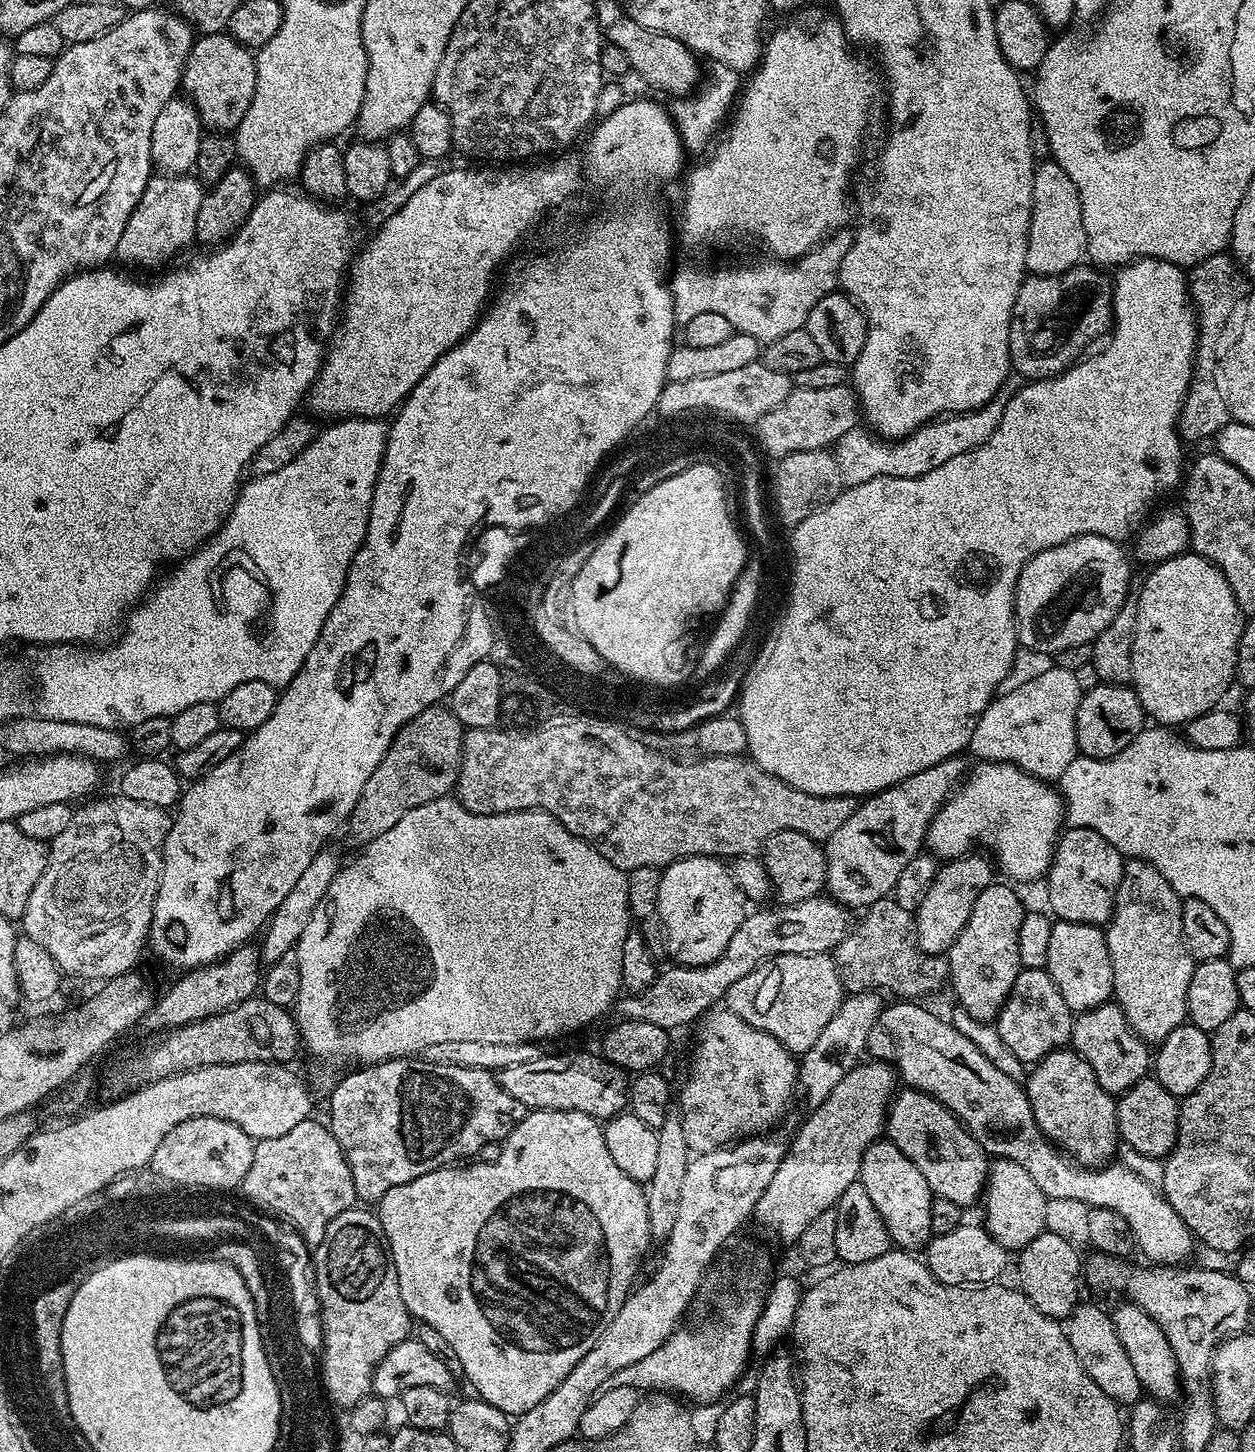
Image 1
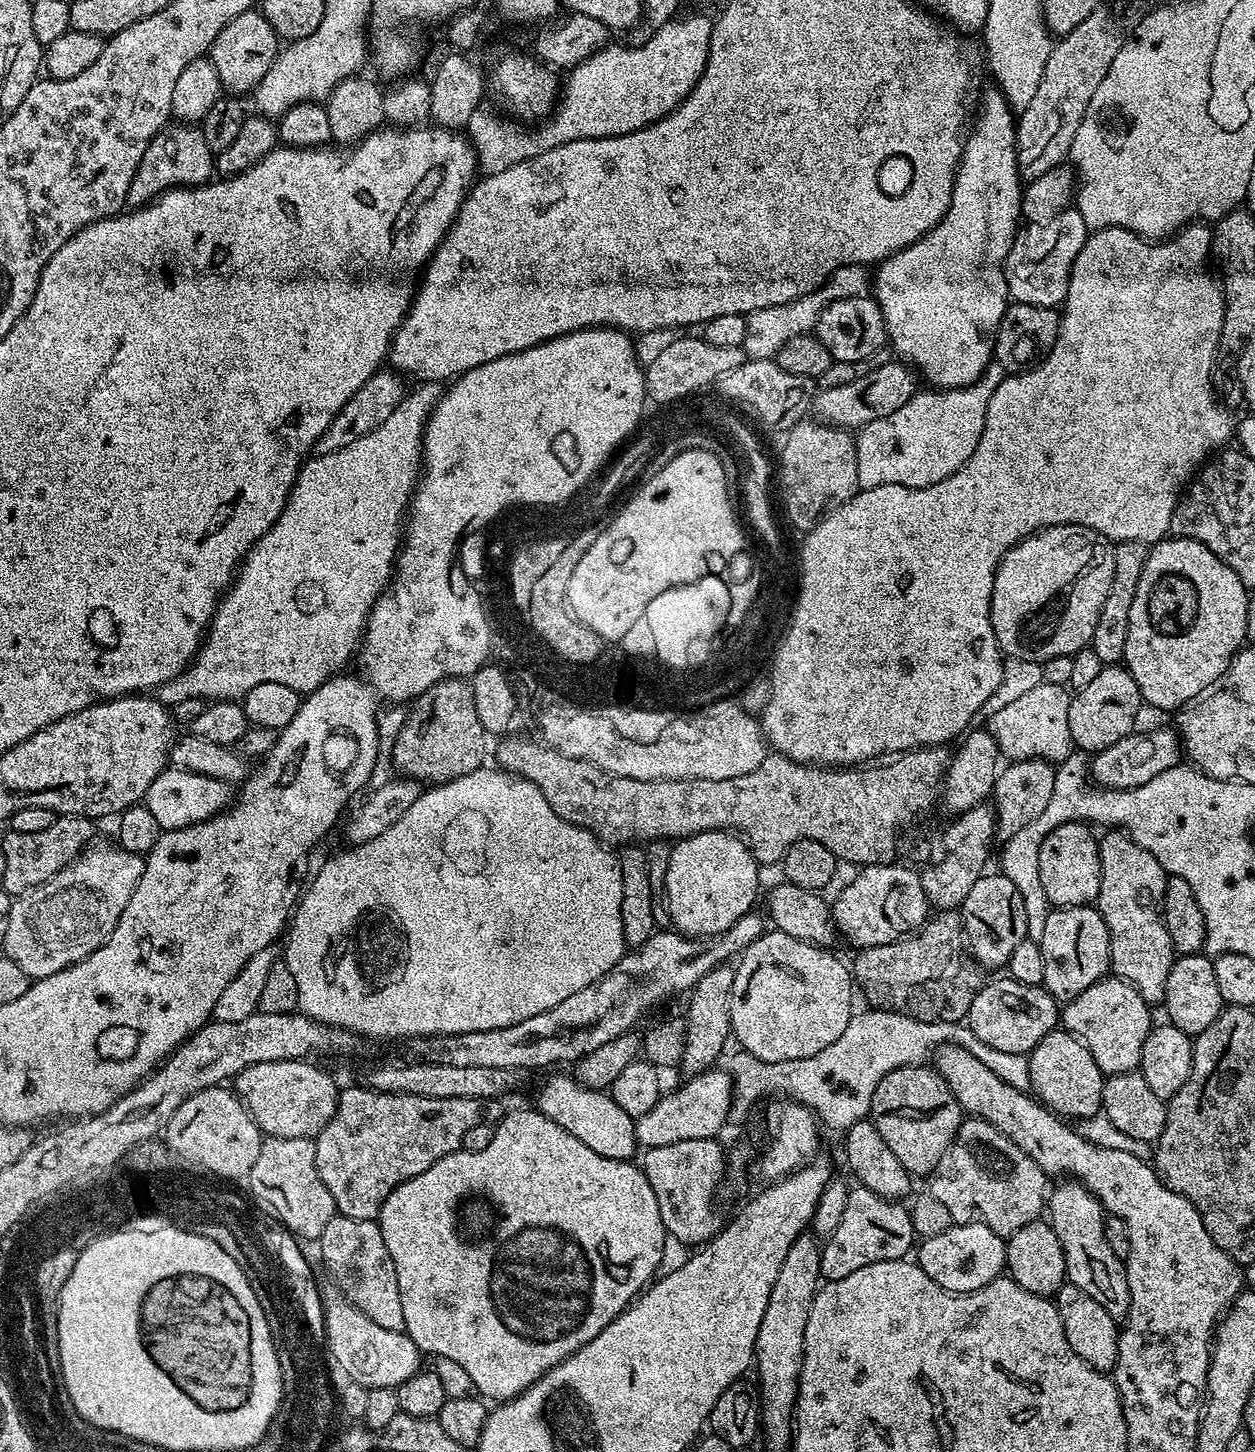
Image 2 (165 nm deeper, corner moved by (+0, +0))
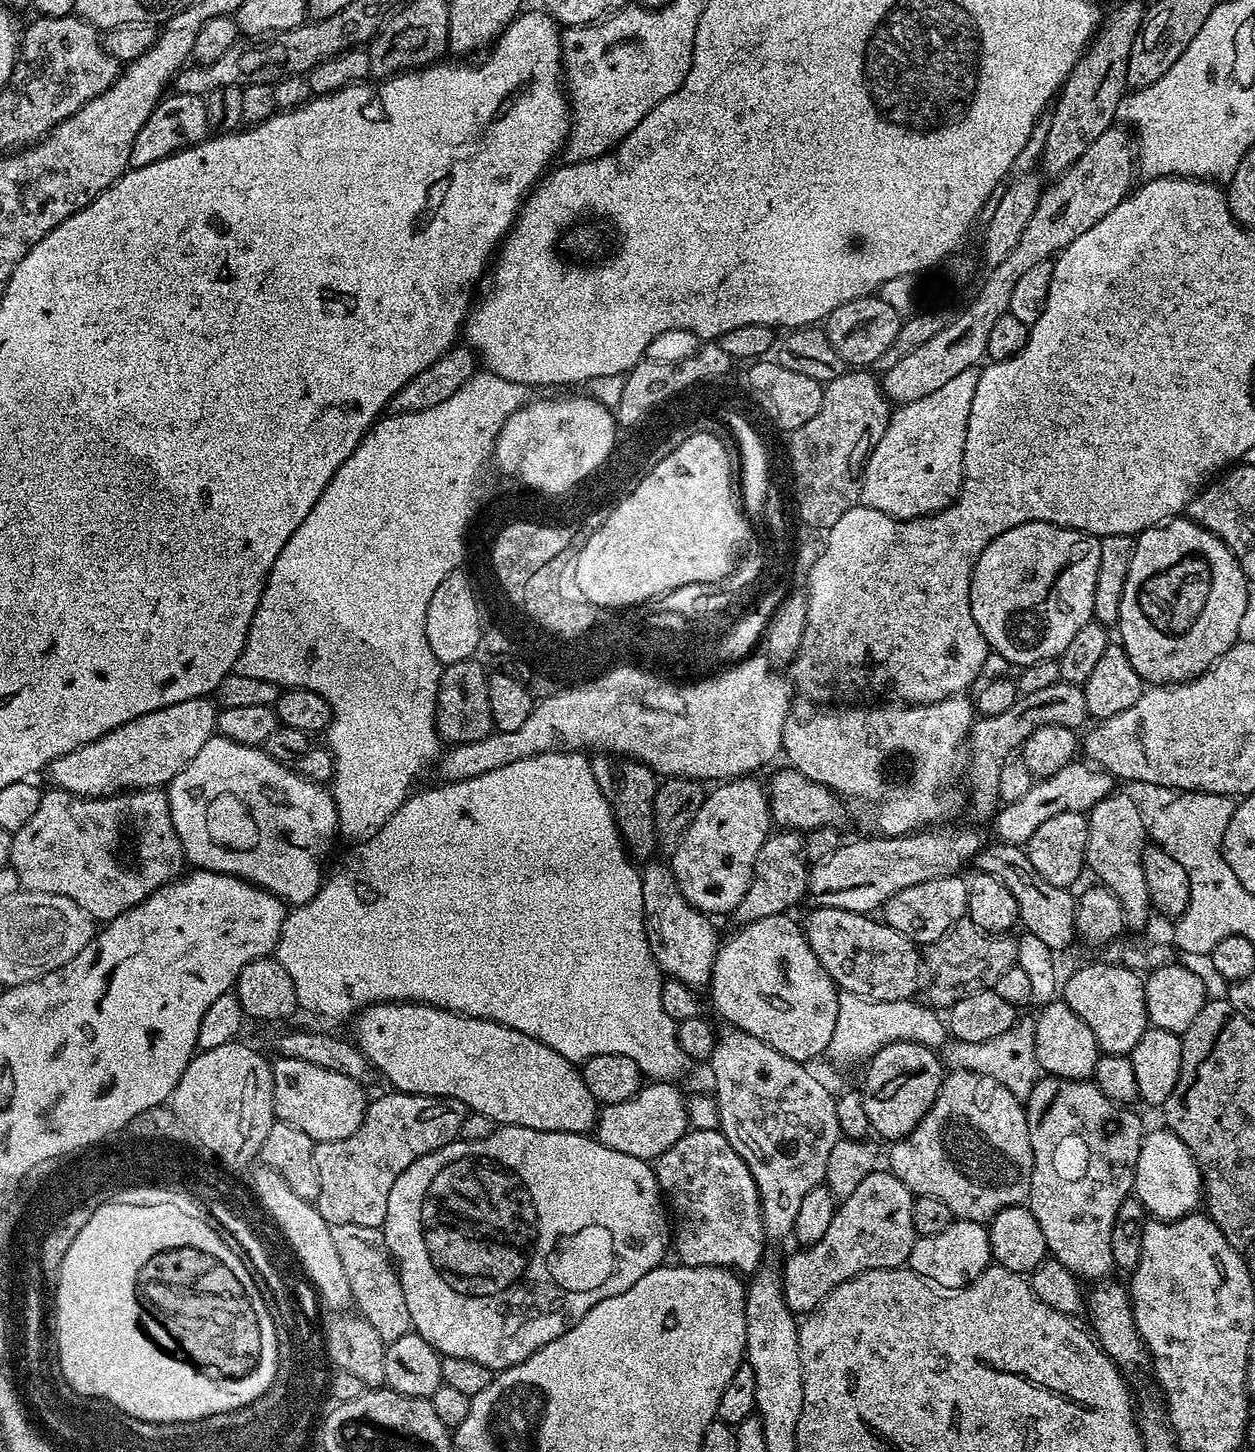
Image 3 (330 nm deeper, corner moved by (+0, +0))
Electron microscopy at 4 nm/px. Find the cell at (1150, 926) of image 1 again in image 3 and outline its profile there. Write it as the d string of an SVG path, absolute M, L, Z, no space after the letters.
M1120 790L1113 791L1112 795L1105 798L1102 802L1095 804L1088 817L1088 837L1086 838L1086 858L1085 865L1097 876L1099 883L1103 887L1116 895L1118 902L1124 911L1124 923L1129 929L1144 928L1148 924L1148 912L1150 905L1148 903L1148 891L1146 890L1146 874L1142 870L1144 861L1144 850L1146 847L1146 816L1140 813L1140 808Z

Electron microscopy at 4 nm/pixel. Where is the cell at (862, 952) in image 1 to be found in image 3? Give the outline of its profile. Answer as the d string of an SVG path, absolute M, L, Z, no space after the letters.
M959 920L942 938L927 945L922 960L932 971L932 985L928 988L927 1003L937 1010L947 1010L957 1004L966 994L978 994L995 989L998 978L1006 970L1016 967L1018 958L1017 937L1012 934L987 932L973 920Z

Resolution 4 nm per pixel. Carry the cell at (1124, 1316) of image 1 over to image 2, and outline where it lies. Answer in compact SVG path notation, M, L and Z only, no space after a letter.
M1060 1182L1056 1189L1051 1189L1046 1200L1046 1216L1052 1225L1054 1234L1058 1234L1058 1242L1062 1242L1062 1254L1066 1254L1066 1280L1067 1283L1078 1286L1095 1298L1106 1310L1106 1314L1113 1316L1116 1321L1123 1321L1128 1314L1130 1306L1130 1286L1126 1278L1124 1260L1110 1250L1110 1242L1106 1242L1106 1226L1104 1225L1105 1210L1100 1200L1090 1190L1086 1190L1079 1182Z

